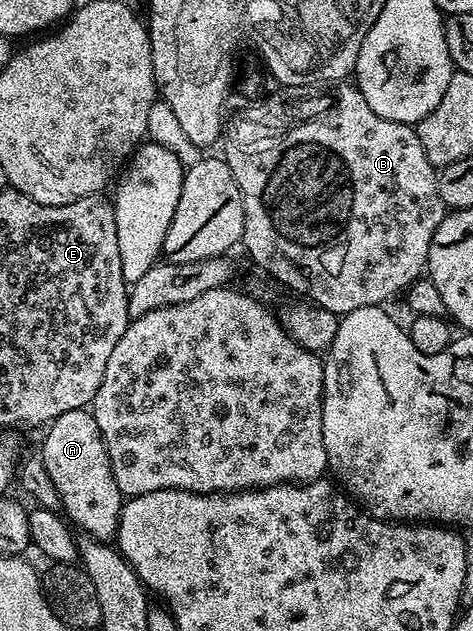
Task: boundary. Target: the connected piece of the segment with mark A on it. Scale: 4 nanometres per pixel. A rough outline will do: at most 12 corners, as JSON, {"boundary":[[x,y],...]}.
{"boundary":[[93,410],[48,424],[40,458],[65,518],[110,543],[124,496]]}

